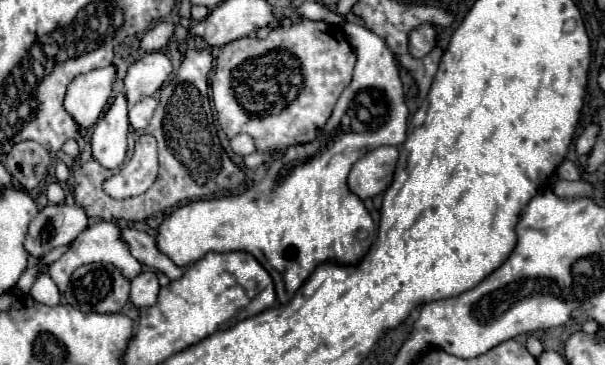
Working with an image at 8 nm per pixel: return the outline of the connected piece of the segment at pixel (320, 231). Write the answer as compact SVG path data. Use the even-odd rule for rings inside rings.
M345 23L345 33L357 55L357 65L353 81L339 97L321 135L317 135L311 143L289 147L279 159L275 159L269 165L265 179L253 183L243 193L213 201L193 201L173 211L159 227L157 247L177 267L187 267L193 261L205 257L209 251L247 251L253 257L257 257L261 265L267 265L265 269L273 277L277 299L279 303L285 303L307 281L307 277L313 273L317 265L325 261L349 265L361 261L361 257L367 253L369 245L375 241L375 223L367 213L363 201L349 191L347 175L353 163L359 161L367 151L377 149L381 145L401 145L405 141L409 111L403 97L403 83L399 79L397 61L385 45L385 41L357 23Z

